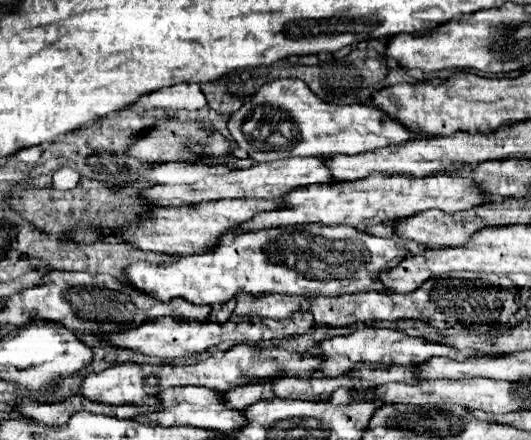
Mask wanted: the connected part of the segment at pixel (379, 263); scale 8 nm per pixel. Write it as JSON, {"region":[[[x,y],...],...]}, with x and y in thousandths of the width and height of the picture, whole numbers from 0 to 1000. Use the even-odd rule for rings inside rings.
{"region":[[[578,509],[552,518],[507,518],[484,527],[443,527],[416,555],[416,564],[401,564],[401,573],[382,573],[371,582],[341,582],[326,600],[281,600],[258,595],[235,614],[235,632],[254,655],[266,655],[281,668],[299,668],[303,686],[318,686],[326,677],[345,677],[360,691],[424,691],[443,677],[450,664],[458,668],[563,668],[563,673],[642,673],[669,664],[729,664],[725,645],[714,636],[718,618],[733,618],[755,591],[770,582],[770,568],[755,555],[755,545],[740,541],[710,541],[665,514],[612,514],[612,509]]]}

